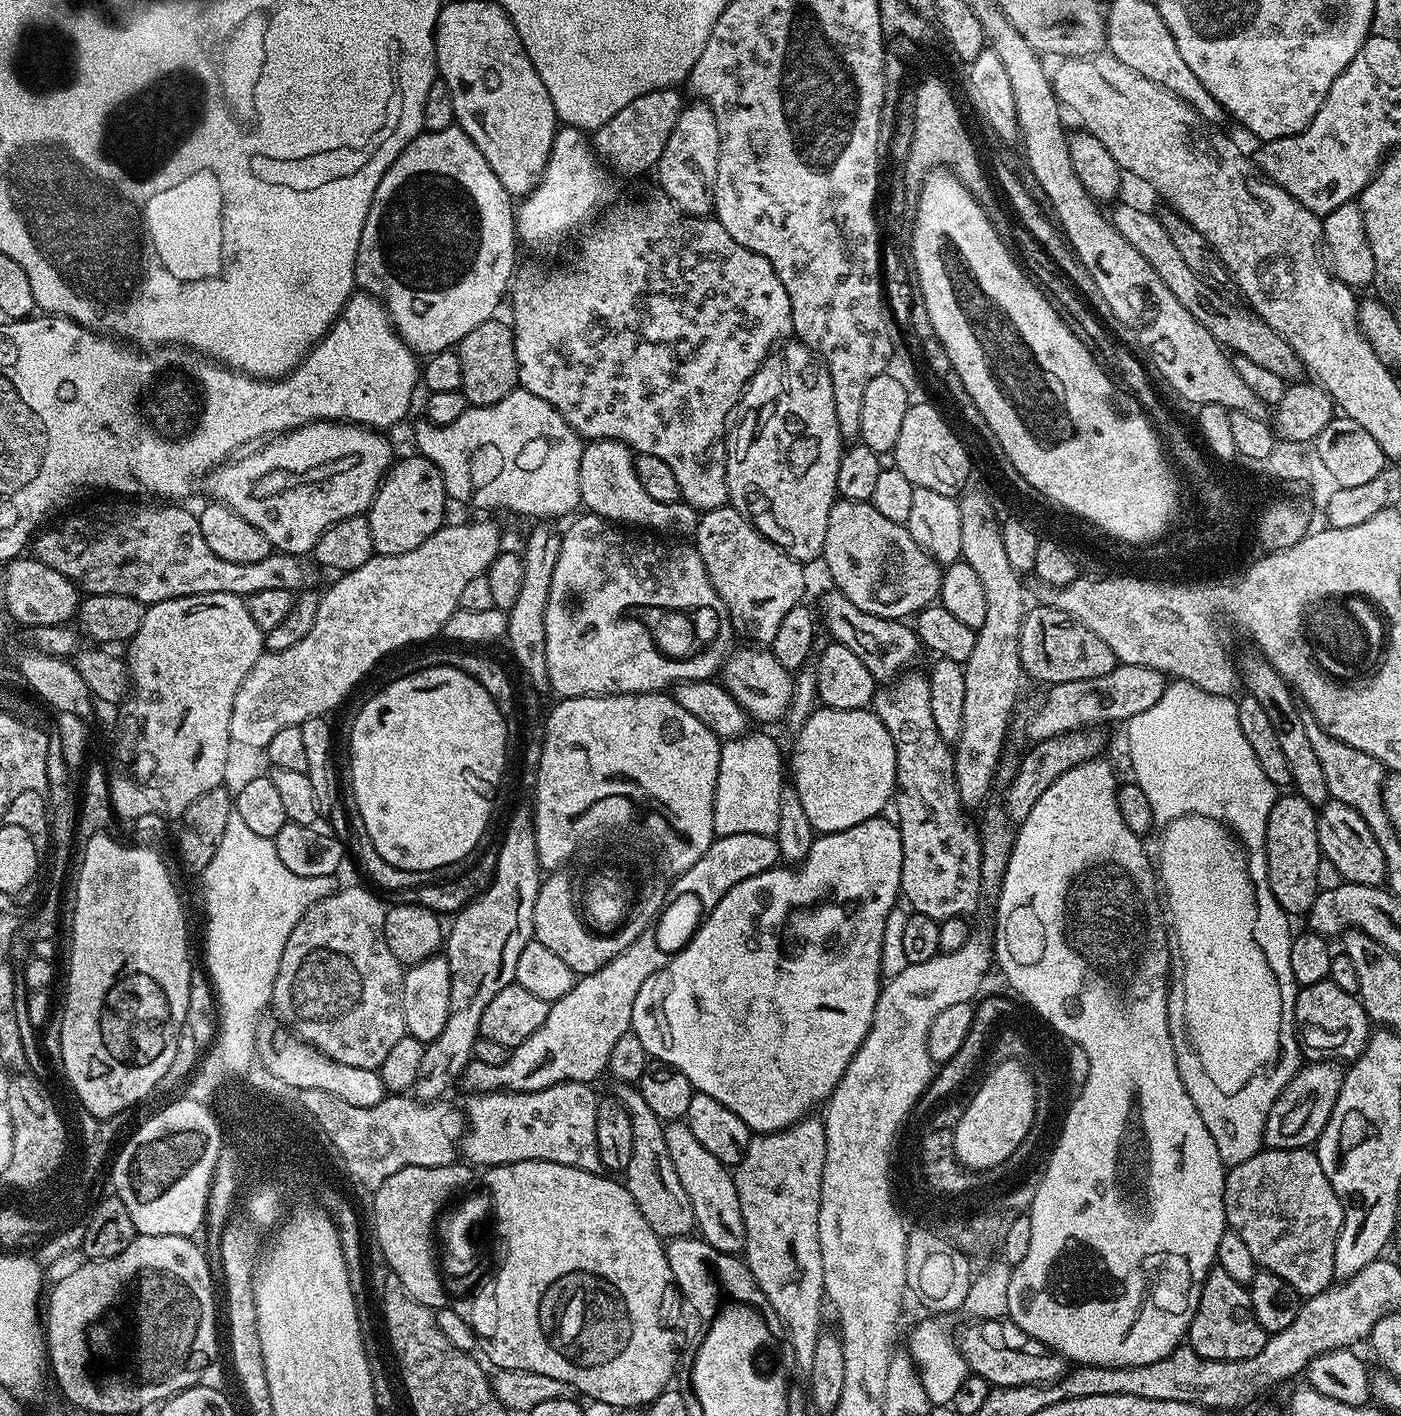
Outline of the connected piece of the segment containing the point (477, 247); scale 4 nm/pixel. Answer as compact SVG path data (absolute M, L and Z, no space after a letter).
M458 126L437 132L421 131L420 135L415 136L404 147L402 154L398 154L398 158L389 166L386 174L382 174L382 182L378 182L370 214L366 214L366 226L362 226L362 238L358 242L356 288L380 301L388 311L388 316L396 327L396 333L404 339L406 346L411 348L417 357L427 358L439 352L455 349L460 340L466 338L470 330L474 330L474 326L482 326L482 322L497 315L496 307L499 306L503 296L505 299L517 271L516 248L518 249L518 237L514 197L506 190L506 186L502 186L502 182L498 182L498 174L494 174L494 170L490 170L490 162L482 158L482 150L478 150L478 146L474 146L474 142Z

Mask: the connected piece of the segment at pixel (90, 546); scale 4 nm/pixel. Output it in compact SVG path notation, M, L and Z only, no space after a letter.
M120 498L117 501L105 512L80 512L77 516L66 517L57 528L45 527L34 540L35 559L58 570L58 574L75 582L87 595L122 594L145 606L194 594L225 592L247 598L262 590L290 590L295 593L307 585L304 584L308 580L308 572L303 564L305 561L299 556L273 551L271 556L262 558L262 562L226 562L218 558L210 546L206 546L200 517L195 511L187 512L184 506L172 502L137 502L132 498Z

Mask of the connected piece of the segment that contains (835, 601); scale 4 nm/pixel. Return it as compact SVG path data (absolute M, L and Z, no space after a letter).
M829 590L820 608L823 627L825 624L832 635L829 637L835 643L846 646L846 650L854 650L854 654L858 654L858 658L866 662L866 670L870 670L877 682L895 680L897 676L904 675L922 653L920 639L909 625L907 628L904 620L887 620L874 614L866 614L866 610L858 610L858 606L854 606L854 602L850 602L850 598L846 598L841 592Z

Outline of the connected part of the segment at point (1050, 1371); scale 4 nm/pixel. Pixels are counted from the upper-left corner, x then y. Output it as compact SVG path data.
M973 1321L958 1336L960 1353L973 1375L986 1378L989 1385L999 1388L1017 1388L1018 1385L1046 1384L1059 1381L1065 1375L1066 1361L1050 1346L1030 1338L1024 1330L1012 1321Z

